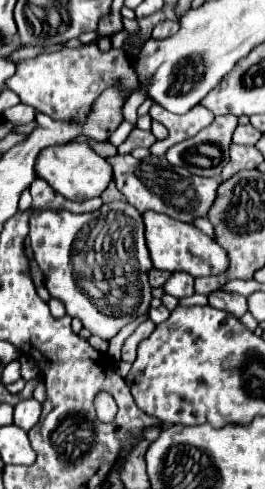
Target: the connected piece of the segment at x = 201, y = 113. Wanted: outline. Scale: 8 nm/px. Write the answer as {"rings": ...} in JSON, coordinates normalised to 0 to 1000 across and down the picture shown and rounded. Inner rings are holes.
{"rings":[[[581,213],[566,221],[566,237],[574,237],[574,245],[611,249],[642,270],[626,286],[604,286],[566,299],[566,311],[581,319],[619,319],[642,299],[740,278],[762,262],[777,262],[808,245],[808,233],[792,233],[792,225],[777,225],[762,213],[740,213],[709,233],[687,233],[687,237],[642,233],[626,221]]]}

